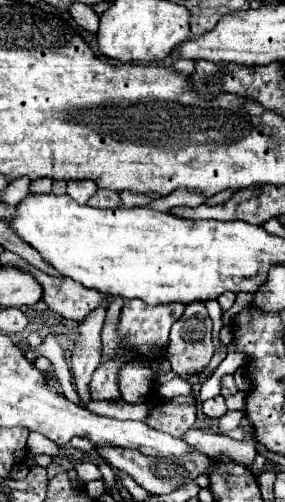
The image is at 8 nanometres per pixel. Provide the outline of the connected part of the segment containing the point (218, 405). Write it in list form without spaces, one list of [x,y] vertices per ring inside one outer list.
[[[219,394],[215,398],[209,398],[203,402],[203,412],[205,416],[209,418],[221,418],[225,412],[227,412],[227,406],[225,406],[225,398]]]

